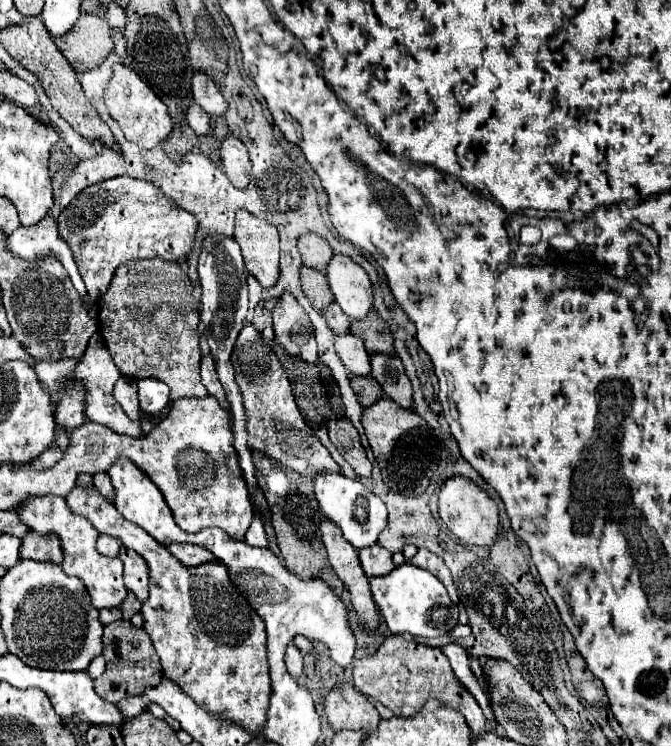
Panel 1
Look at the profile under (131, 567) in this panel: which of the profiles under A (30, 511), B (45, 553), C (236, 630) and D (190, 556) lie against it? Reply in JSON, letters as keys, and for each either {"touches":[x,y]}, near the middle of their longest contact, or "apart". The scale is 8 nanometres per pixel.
{"A":{"touches":[122,573]},"B":"apart","C":{"touches":[147,568]},"D":"apart"}

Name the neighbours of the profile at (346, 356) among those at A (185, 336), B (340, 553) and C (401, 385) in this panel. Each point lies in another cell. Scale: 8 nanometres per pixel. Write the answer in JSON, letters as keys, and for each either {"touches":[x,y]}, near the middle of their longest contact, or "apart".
{"A":"apart","B":"apart","C":{"touches":[369,365]}}

